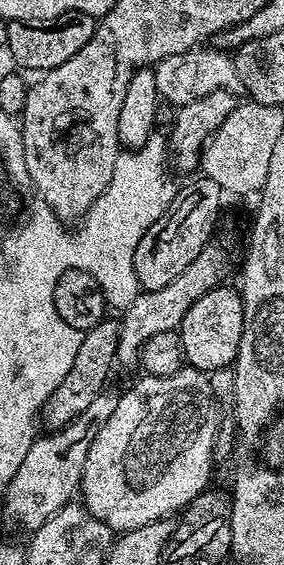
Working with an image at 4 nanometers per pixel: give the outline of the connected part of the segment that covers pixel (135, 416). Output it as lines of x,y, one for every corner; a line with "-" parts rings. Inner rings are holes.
186,365
183,366
181,371
172,373
168,377
143,374
141,378
142,380
139,383
131,385
130,391
121,392
118,395
118,404
116,405
115,412
105,422
104,427
100,429
100,433
97,433
96,439
92,441
91,449
88,451
87,463
84,465
80,486
81,502
94,517
104,521
104,525
108,525
110,530
115,533
140,529
143,525
152,525
157,519
173,516
173,511
175,513
181,512
200,492
207,490
211,486
210,470
216,465
214,446
216,445
218,430
224,418
224,412
221,411
223,408
220,406
216,393
212,391
210,377
207,372
195,371
193,367

